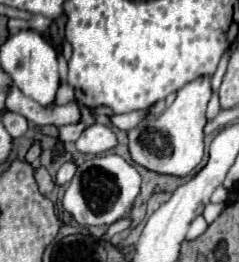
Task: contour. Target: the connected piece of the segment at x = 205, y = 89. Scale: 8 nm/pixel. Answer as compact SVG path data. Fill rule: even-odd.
M200 77L178 91L176 101L160 115L140 121L128 131L128 151L130 157L148 171L160 175L188 177L204 157L204 125L206 125L206 105L212 95L210 79Z

